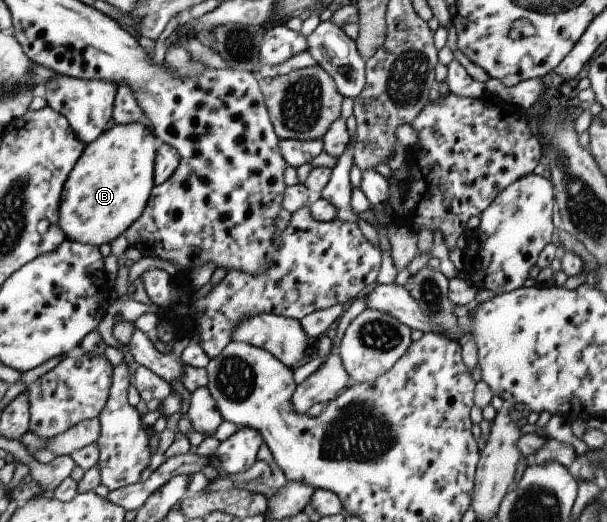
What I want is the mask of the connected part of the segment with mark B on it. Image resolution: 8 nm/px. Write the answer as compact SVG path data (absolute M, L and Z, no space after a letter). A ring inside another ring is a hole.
M126 122L114 124L110 130L102 132L96 140L85 146L67 175L58 202L58 228L67 240L99 247L101 244L109 244L116 236L121 236L138 219L146 207L150 190L155 186L153 169L158 145L157 137L144 122Z

